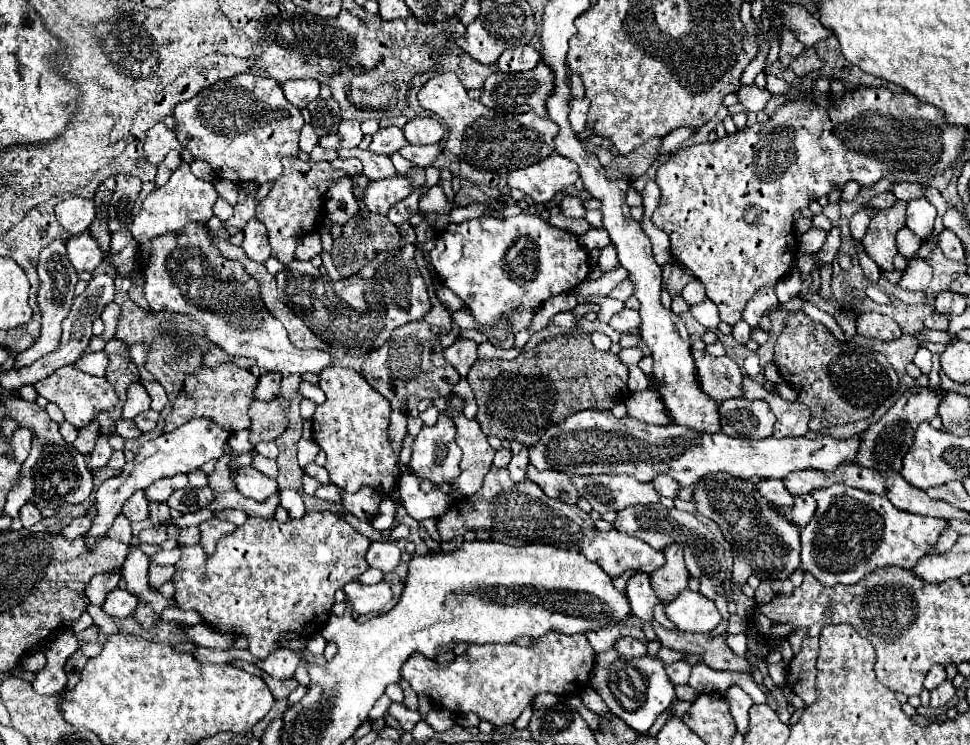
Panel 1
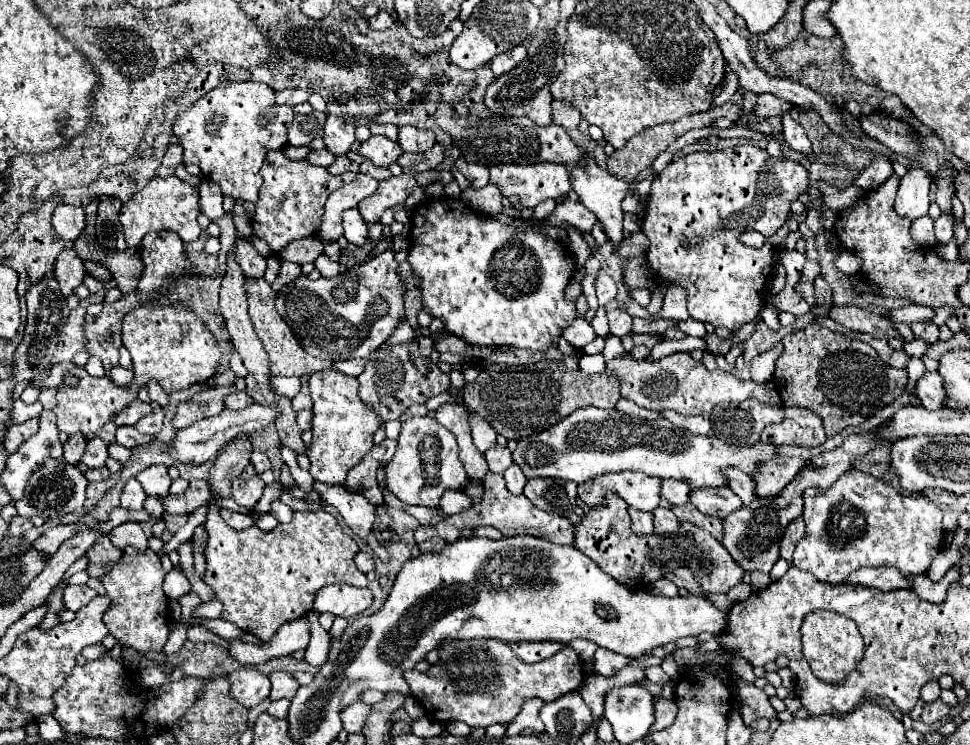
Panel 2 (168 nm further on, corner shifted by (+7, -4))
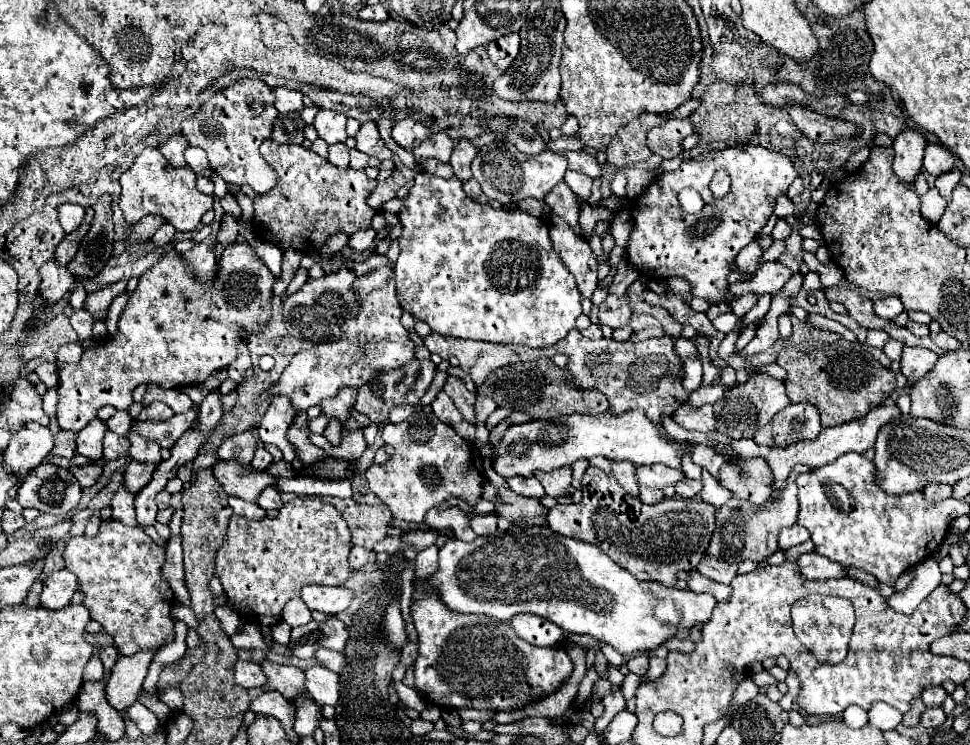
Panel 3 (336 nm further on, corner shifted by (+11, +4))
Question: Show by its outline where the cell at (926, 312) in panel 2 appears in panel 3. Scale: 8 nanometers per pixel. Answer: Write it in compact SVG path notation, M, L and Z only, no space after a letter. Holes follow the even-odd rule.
M882 297L882 299L874 301L872 305L874 305L874 313L884 319L894 319L896 315L900 315L904 311L902 301L898 297Z

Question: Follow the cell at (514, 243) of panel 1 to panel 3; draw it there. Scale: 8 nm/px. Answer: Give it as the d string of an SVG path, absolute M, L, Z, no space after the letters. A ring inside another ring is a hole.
M426 171L414 173L414 185L408 191L408 195L402 199L402 211L398 213L402 235L400 235L400 257L394 265L394 281L396 281L396 299L404 311L408 311L414 319L420 319L430 325L432 331L446 335L446 337L458 337L458 339L476 339L476 341L488 341L488 343L500 343L500 345L526 345L532 349L538 347L552 347L560 339L568 335L568 331L574 327L576 319L582 315L580 307L580 293L576 289L576 281L572 273L564 267L560 257L556 257L556 251L552 249L550 237L548 237L548 223L540 217L534 217L526 211L502 211L492 209L490 205L480 205L466 197L462 191L462 181L458 177L442 179L436 175L430 175Z

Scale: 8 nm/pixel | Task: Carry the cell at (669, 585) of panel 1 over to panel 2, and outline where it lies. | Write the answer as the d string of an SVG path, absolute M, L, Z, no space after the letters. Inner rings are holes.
M656 507L654 509L654 529L656 529L656 535L660 537L668 537L668 535L678 535L676 529L678 529L678 519L676 515L670 511L670 509L662 509L662 507Z

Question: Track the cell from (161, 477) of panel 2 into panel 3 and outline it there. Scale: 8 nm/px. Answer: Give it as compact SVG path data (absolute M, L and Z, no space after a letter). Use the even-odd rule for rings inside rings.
M130 433L128 435L128 441L130 441L130 451L128 455L136 461L152 461L152 463L160 463L162 457L160 457L160 445L152 439L144 439L142 435L138 433Z

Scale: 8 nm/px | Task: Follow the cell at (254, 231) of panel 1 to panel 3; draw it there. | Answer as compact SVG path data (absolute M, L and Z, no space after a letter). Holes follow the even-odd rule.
M232 243L224 249L218 259L216 279L212 281L198 281L192 267L180 253L162 253L158 263L140 277L136 291L130 295L120 315L118 331L112 337L104 335L102 339L96 339L96 347L86 349L78 363L66 363L58 369L60 387L56 421L60 429L74 433L82 431L104 405L112 405L118 411L128 409L132 405L132 391L142 383L156 383L162 389L182 389L186 385L204 383L212 371L230 367L230 363L238 357L238 341L258 333L272 319L274 281L276 277L268 271L260 257L256 257L256 251L248 243Z

